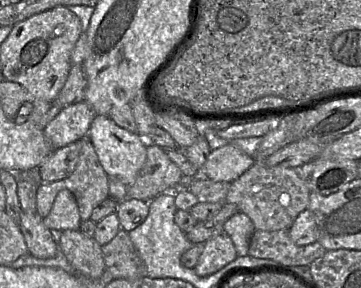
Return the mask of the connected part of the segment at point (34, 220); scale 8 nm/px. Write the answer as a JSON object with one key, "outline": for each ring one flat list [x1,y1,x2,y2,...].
{"outline":[[21,210,17,225,32,256,39,259,56,256,58,244,53,240,50,230,36,212,28,213]]}

